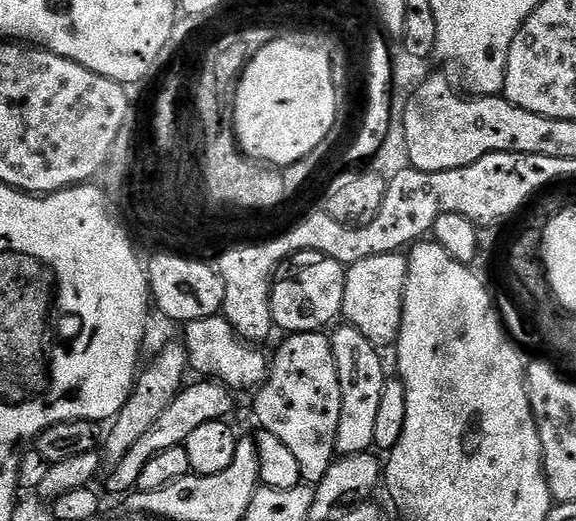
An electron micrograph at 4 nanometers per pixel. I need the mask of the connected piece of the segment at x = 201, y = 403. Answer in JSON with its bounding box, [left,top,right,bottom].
[107,381,236,497]

